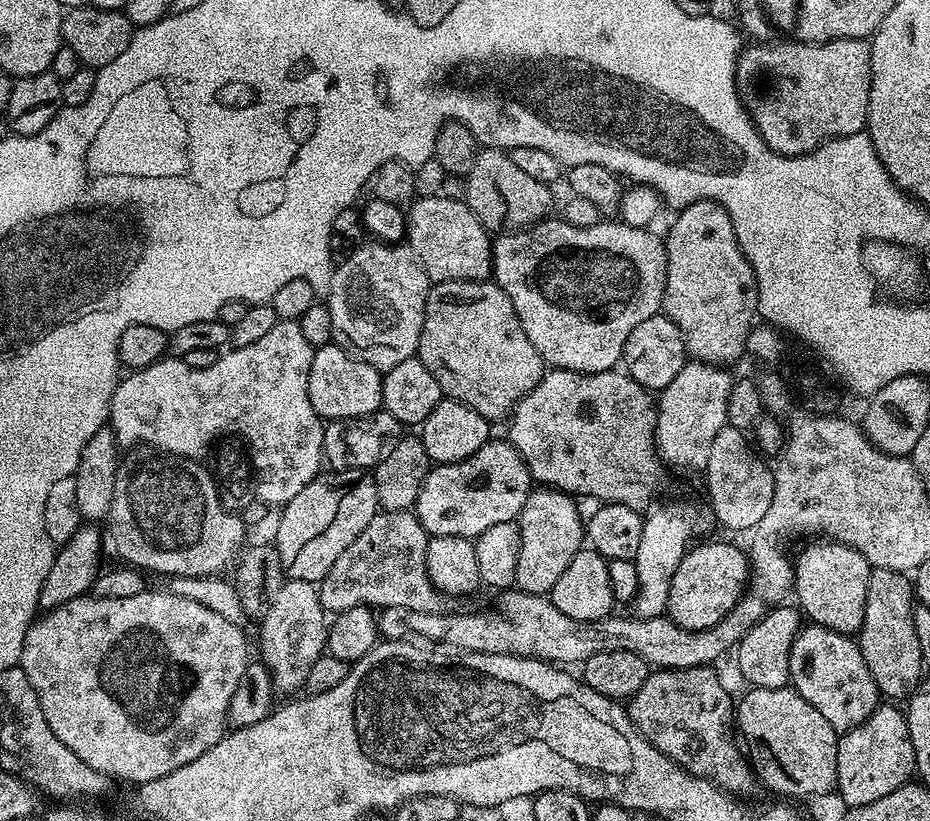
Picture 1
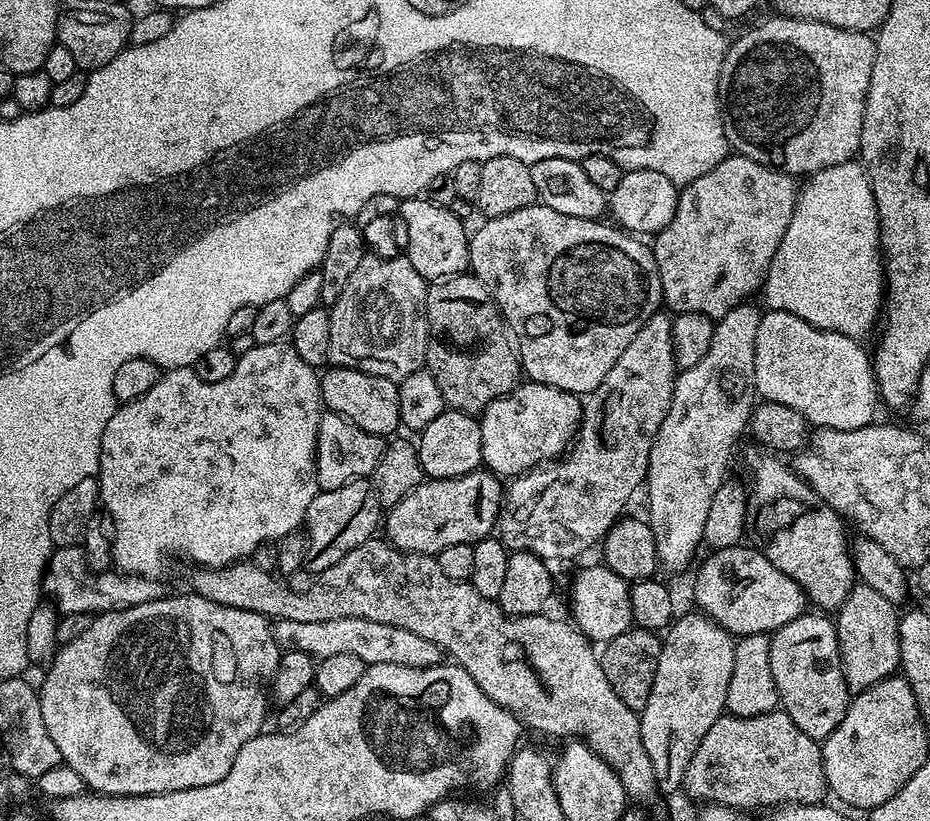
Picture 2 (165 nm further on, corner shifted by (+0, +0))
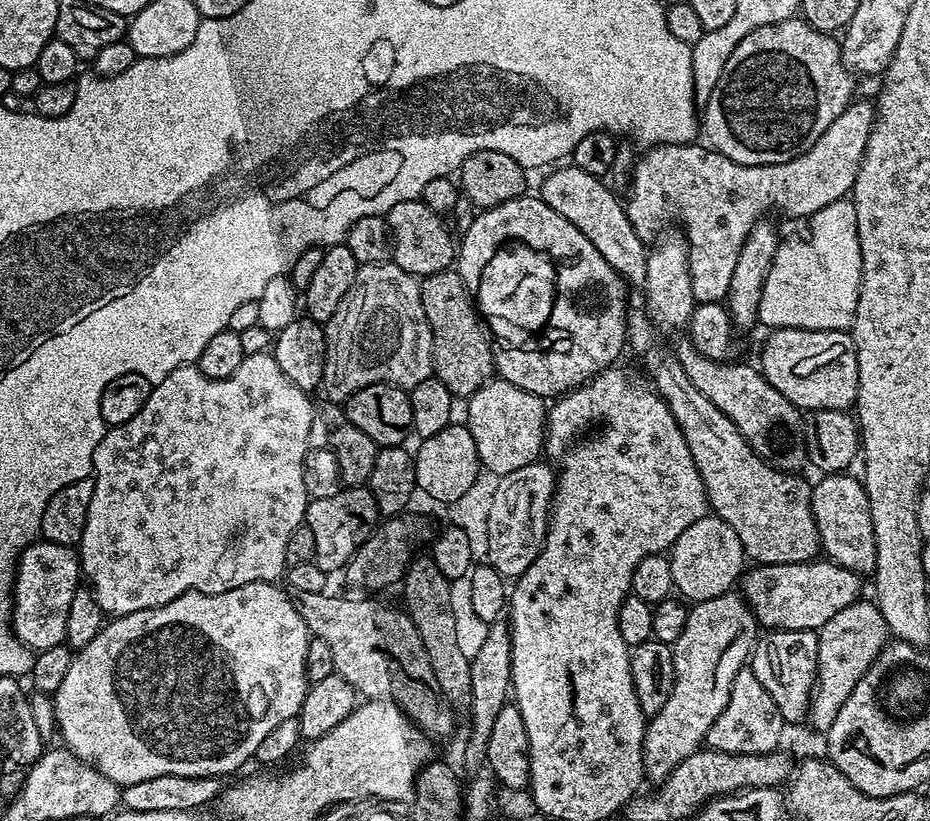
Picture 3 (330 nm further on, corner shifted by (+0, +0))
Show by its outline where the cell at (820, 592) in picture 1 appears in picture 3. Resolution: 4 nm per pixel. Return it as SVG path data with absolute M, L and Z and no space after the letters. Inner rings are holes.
M643 311L640 312L634 313L633 316L631 313L627 317L627 347L633 348L644 359L644 368L652 375L651 383L655 391L659 392L684 431L690 454L700 471L711 511L728 523L734 534L738 534L738 542L742 542L744 555L749 561L756 564L807 564L809 560L817 559L822 549L818 526L812 513L813 485L807 484L802 478L803 475L781 472L779 468L760 457L752 447L749 437L740 433L741 425L732 421L722 410L718 410L718 406L714 406L714 402L710 402L710 398L706 398L706 394L702 394L702 390L698 390L698 386L694 386L694 382L686 378L686 370L682 370L682 362L678 362L675 351L666 351L656 341L656 325Z

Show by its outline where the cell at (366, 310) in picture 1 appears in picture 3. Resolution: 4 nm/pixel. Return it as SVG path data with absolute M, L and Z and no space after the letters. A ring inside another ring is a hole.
M364 262L356 271L354 286L346 290L346 298L334 310L334 318L324 325L326 358L324 359L325 392L331 403L343 405L358 390L371 384L393 384L411 390L418 382L429 379L432 370L432 331L420 297L420 280L402 270L395 262Z

